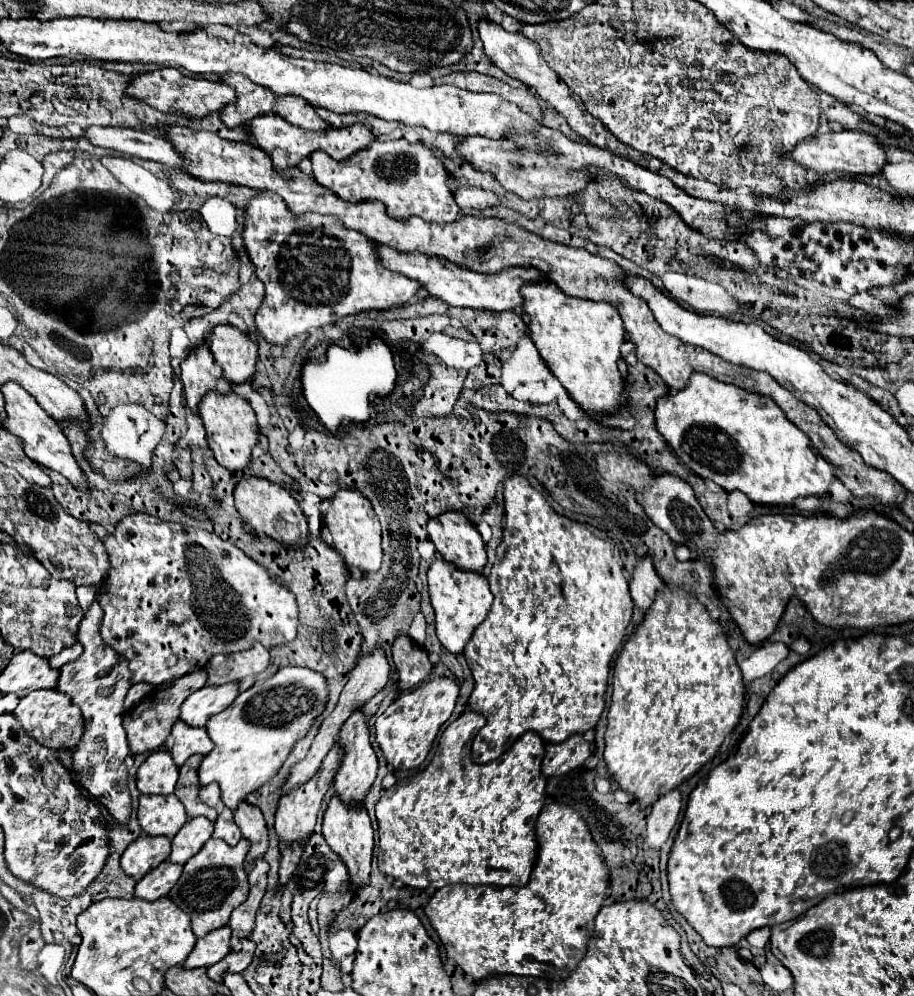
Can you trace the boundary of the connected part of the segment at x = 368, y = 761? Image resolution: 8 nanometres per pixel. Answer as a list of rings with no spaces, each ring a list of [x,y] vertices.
[[[357,710],[357,714],[351,714],[345,720],[345,726],[341,726],[341,730],[339,730],[337,744],[343,750],[343,758],[335,772],[333,788],[343,802],[363,802],[369,786],[373,784],[373,780],[377,776],[377,756],[369,742],[369,728],[367,728],[367,718],[365,718],[363,710]]]

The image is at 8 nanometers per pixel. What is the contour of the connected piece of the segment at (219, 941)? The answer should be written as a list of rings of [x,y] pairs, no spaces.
[[[229,926],[217,928],[213,932],[209,932],[207,936],[199,938],[195,948],[191,950],[191,954],[185,958],[183,966],[185,968],[209,968],[215,962],[219,962],[223,956],[227,956],[229,952],[229,938],[231,938],[231,930]]]

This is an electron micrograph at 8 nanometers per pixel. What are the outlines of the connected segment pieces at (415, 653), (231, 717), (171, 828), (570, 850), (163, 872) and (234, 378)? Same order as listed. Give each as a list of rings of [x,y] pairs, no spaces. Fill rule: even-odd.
[[[407,634],[397,636],[393,642],[393,662],[397,666],[399,674],[399,690],[409,690],[423,680],[429,678],[433,664],[427,658],[427,652],[413,644],[413,640]]]
[[[281,668],[263,684],[253,684],[241,692],[231,706],[209,718],[205,726],[215,748],[201,760],[197,772],[201,786],[217,782],[223,804],[235,810],[247,794],[263,786],[279,770],[297,738],[303,736],[311,720],[323,712],[325,702],[325,678],[309,668]]]
[[[143,794],[141,796],[139,824],[145,834],[173,838],[185,822],[187,822],[187,814],[175,794],[171,794],[171,796]]]
[[[547,804],[537,822],[537,860],[531,872],[531,880],[523,888],[497,888],[497,886],[471,886],[471,884],[453,884],[439,888],[425,906],[435,932],[439,934],[441,944],[447,950],[447,956],[457,962],[461,970],[479,970],[477,980],[487,978],[489,974],[517,974],[533,976],[547,980],[567,978],[577,962],[585,956],[589,938],[593,932],[595,916],[605,900],[609,868],[601,856],[601,848],[593,842],[591,832],[579,814],[563,804]]]
[[[169,860],[161,862],[155,870],[147,872],[137,884],[135,884],[135,896],[141,900],[157,900],[161,896],[167,896],[177,878],[181,876],[183,866],[173,864]]]
[[[215,326],[209,336],[209,350],[223,368],[223,378],[231,384],[243,384],[253,378],[257,364],[257,344],[237,328]]]

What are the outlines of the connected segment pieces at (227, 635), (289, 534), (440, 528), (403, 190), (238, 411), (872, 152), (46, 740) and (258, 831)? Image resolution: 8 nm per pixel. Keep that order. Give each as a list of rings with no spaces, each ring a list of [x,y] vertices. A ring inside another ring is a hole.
[[[137,512],[137,514],[125,516],[115,526],[115,530],[105,540],[105,548],[107,548],[109,560],[111,560],[111,570],[109,570],[105,588],[97,598],[99,606],[103,608],[103,620],[101,620],[99,632],[101,632],[101,638],[103,638],[105,644],[109,644],[113,650],[117,650],[119,654],[123,654],[129,660],[129,668],[133,672],[133,682],[149,682],[153,686],[159,686],[159,684],[163,684],[171,678],[181,678],[181,676],[185,676],[193,670],[203,668],[213,654],[219,654],[219,652],[229,654],[229,652],[247,650],[255,642],[261,642],[265,648],[271,648],[271,646],[279,646],[283,642],[291,642],[297,636],[297,602],[295,602],[295,596],[285,586],[277,584],[265,568],[261,568],[257,562],[253,562],[249,556],[245,556],[239,548],[221,540],[217,534],[213,534],[209,530],[183,526],[183,524],[175,524],[175,522],[165,522],[165,520],[155,518],[155,516]],[[189,562],[193,562],[193,568],[205,568],[205,588],[203,590],[201,590],[201,586],[193,584],[193,578],[191,578],[191,572],[189,572]]]
[[[245,478],[235,486],[235,506],[243,522],[257,534],[267,534],[269,538],[281,542],[283,546],[301,548],[309,542],[309,528],[299,502],[279,484],[273,484],[263,478]]]
[[[445,512],[427,524],[435,550],[451,564],[481,572],[487,564],[485,544],[475,524],[463,512]]]
[[[375,140],[369,148],[345,160],[333,160],[317,150],[311,156],[313,176],[321,186],[327,186],[337,196],[349,202],[379,200],[395,218],[419,216],[425,222],[453,222],[459,216],[459,206],[447,188],[447,170],[431,148],[409,144],[407,140]]]
[[[209,392],[199,404],[199,416],[207,430],[207,442],[215,454],[215,460],[227,470],[233,470],[233,472],[245,470],[247,464],[251,462],[251,452],[259,444],[259,438],[261,438],[257,418],[249,402],[239,398],[237,394],[223,396],[223,394]]]
[[[843,130],[843,132],[829,132],[819,136],[809,136],[799,142],[793,152],[785,152],[785,158],[795,160],[805,170],[813,170],[815,174],[823,176],[829,172],[845,172],[845,174],[879,174],[885,166],[885,152],[879,148],[877,140],[861,130]]]
[[[33,690],[29,696],[19,700],[13,714],[29,736],[33,736],[37,742],[51,750],[75,748],[81,740],[81,734],[85,732],[85,722],[81,718],[79,708],[71,704],[71,700],[65,698],[65,694],[59,690]]]
[[[241,802],[239,808],[235,810],[235,824],[241,828],[243,838],[247,838],[251,842],[247,862],[255,862],[257,858],[261,858],[265,854],[265,850],[269,846],[267,826],[265,826],[265,818],[263,818],[261,810],[249,802]]]

